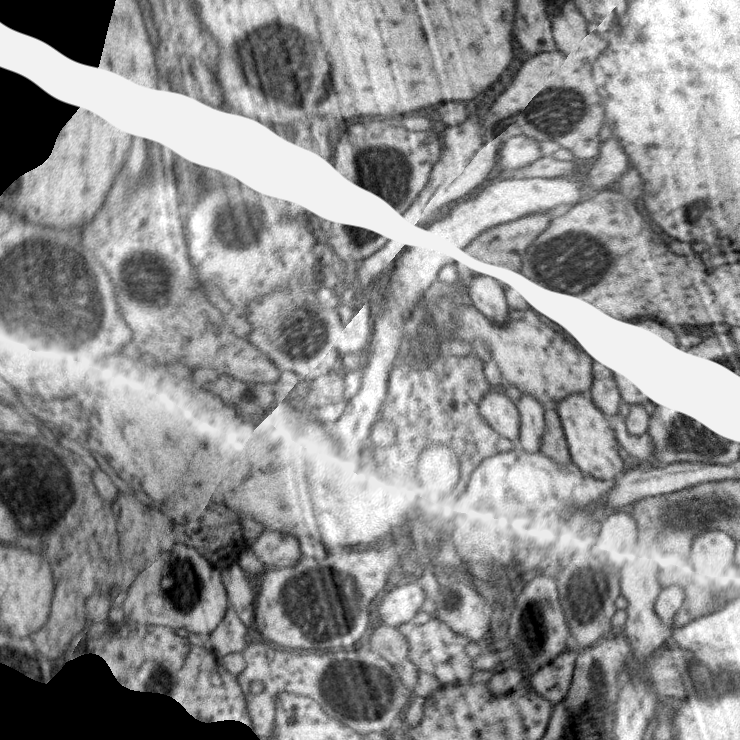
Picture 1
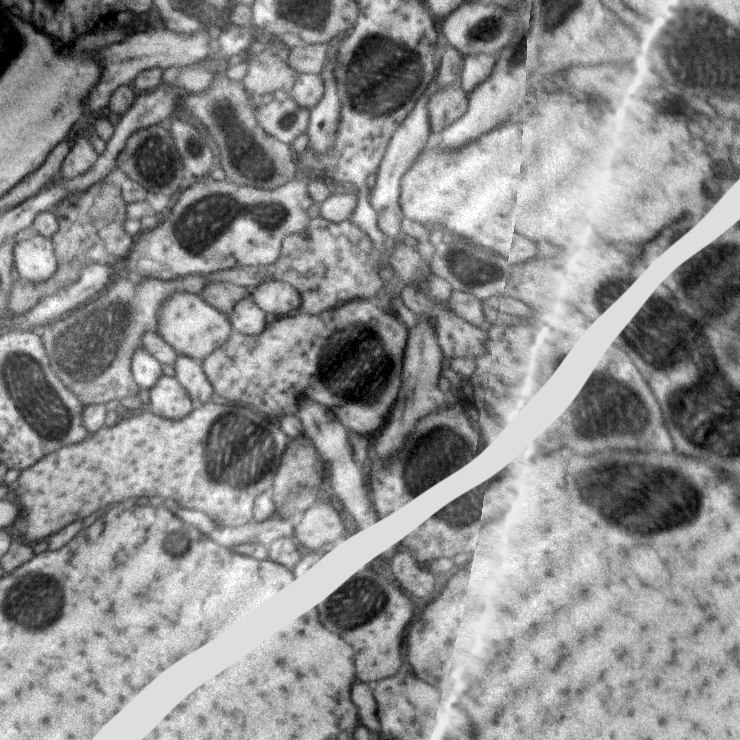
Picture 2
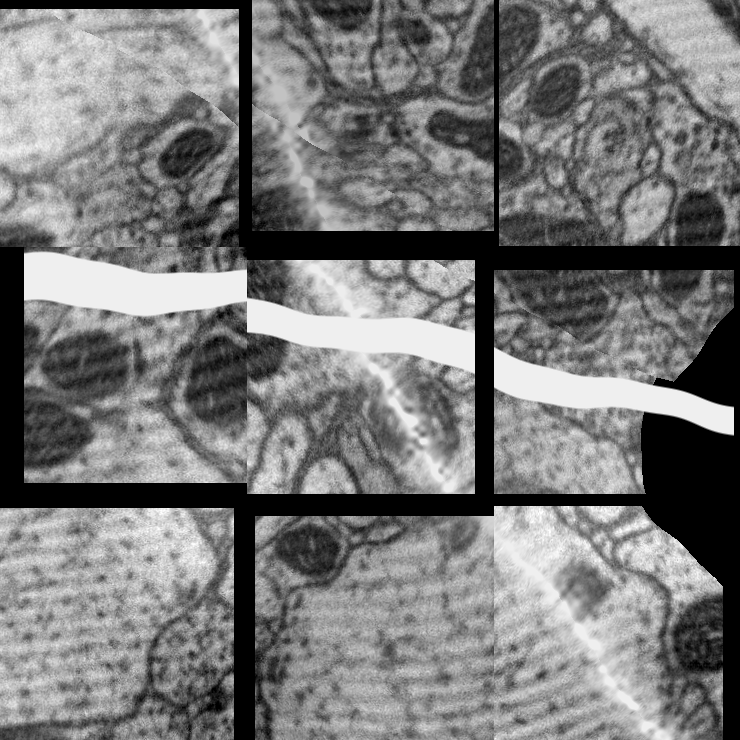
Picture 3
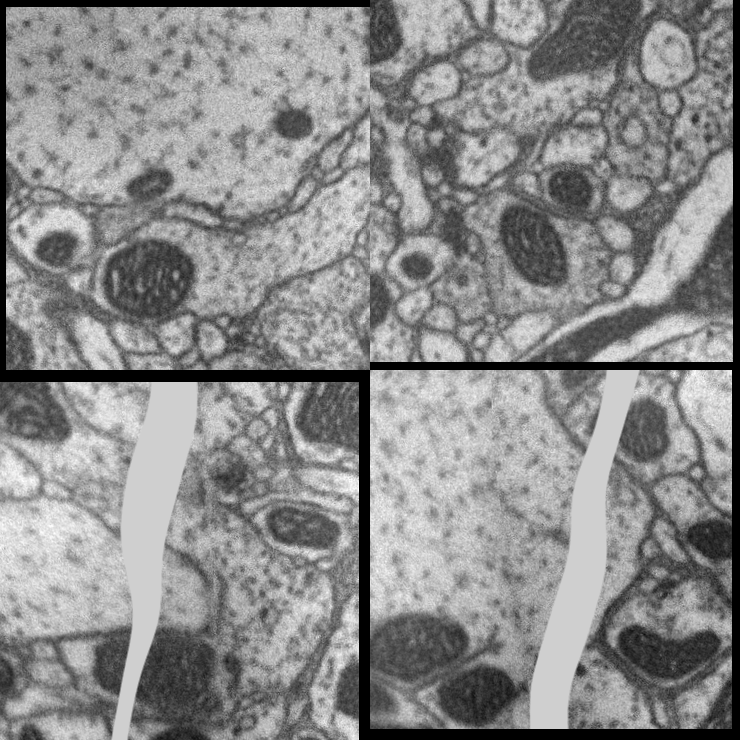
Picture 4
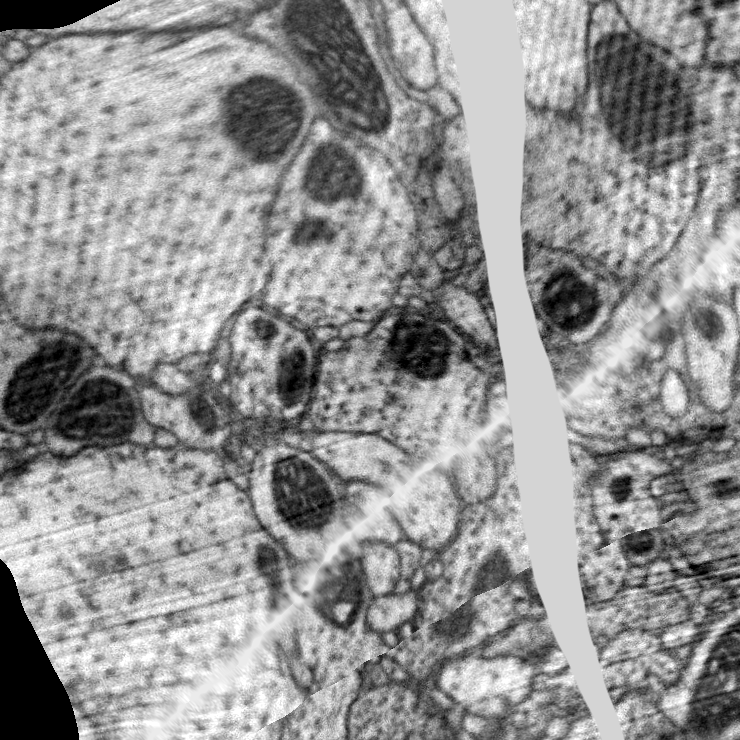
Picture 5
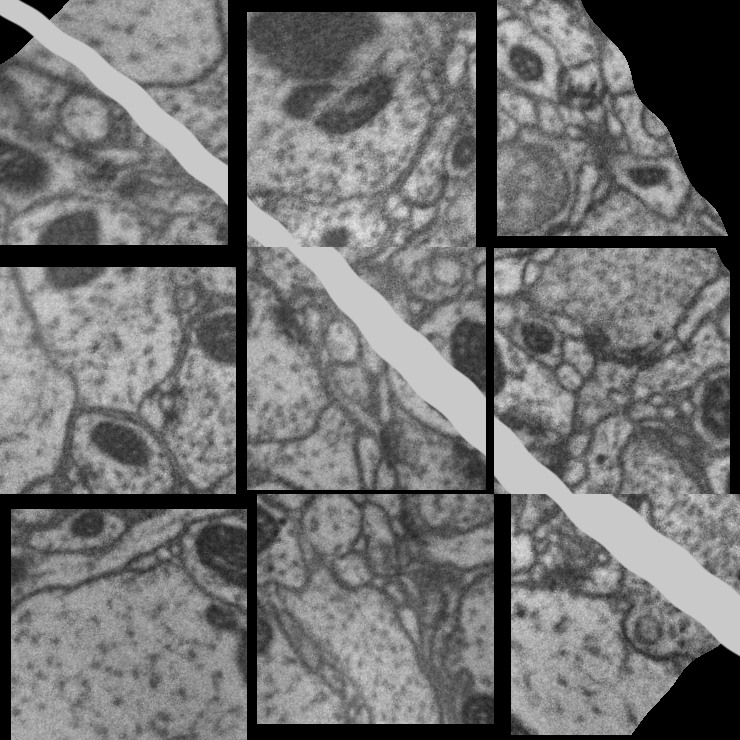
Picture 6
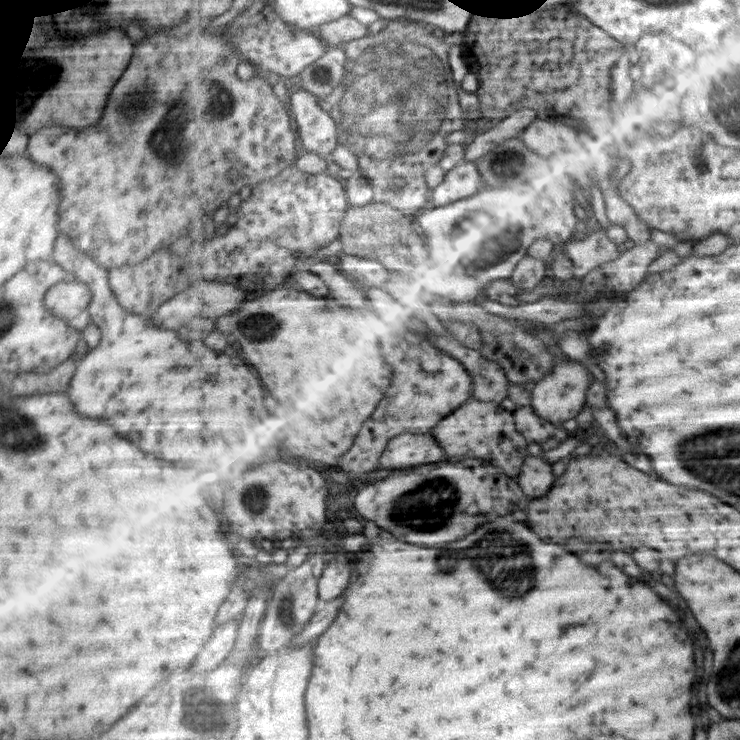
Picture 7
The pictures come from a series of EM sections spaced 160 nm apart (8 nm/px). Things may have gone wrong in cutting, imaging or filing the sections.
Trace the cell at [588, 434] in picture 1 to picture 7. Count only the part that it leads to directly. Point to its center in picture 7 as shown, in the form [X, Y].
[428, 384]

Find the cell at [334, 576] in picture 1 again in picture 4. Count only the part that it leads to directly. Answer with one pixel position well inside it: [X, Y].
[350, 694]

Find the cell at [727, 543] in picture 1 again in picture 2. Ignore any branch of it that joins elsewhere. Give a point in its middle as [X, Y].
[34, 259]

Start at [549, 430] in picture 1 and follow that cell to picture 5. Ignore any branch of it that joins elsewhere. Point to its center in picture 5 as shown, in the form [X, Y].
[472, 470]

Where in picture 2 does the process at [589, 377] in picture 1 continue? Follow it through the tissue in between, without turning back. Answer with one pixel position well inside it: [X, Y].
[349, 358]

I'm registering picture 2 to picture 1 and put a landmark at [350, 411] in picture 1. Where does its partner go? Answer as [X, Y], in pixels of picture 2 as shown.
[396, 252]

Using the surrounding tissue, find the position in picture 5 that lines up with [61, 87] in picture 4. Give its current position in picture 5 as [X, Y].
[152, 544]

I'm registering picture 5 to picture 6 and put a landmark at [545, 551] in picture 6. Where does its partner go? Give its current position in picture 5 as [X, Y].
[489, 690]

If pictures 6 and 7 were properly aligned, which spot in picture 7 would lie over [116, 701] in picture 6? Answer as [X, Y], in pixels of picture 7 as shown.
[448, 692]

